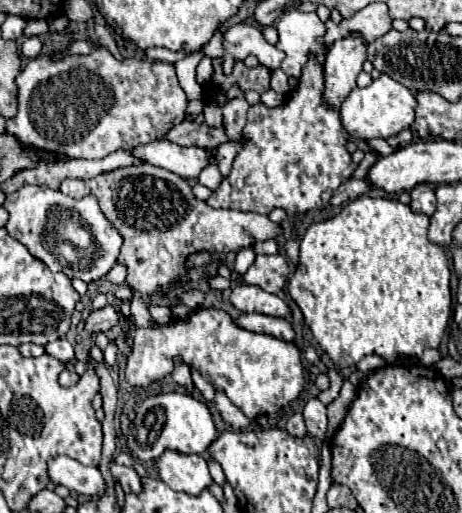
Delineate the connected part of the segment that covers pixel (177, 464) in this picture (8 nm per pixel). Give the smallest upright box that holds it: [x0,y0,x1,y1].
[155,450,213,496]

